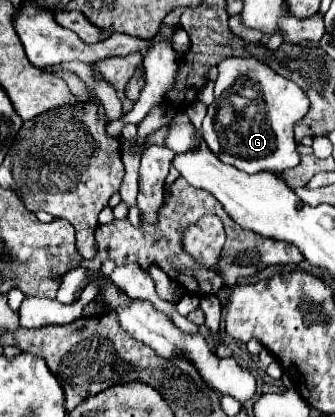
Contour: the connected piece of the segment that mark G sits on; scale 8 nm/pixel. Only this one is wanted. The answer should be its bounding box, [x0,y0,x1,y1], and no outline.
[201,58,309,174]

